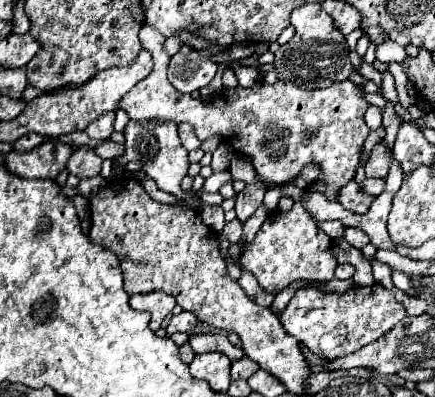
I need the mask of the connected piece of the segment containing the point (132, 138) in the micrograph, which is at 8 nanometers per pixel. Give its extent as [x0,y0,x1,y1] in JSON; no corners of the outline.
[124,121,200,209]

